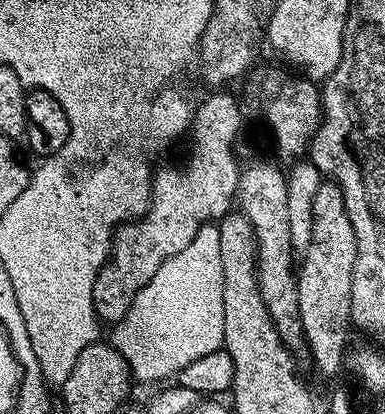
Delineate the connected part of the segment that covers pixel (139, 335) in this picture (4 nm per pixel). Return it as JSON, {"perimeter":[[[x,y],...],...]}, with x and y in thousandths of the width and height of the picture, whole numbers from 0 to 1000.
{"perimeter":[[[535,543],[512,556],[486,601],[423,630],[413,659],[361,698],[330,766],[291,792],[288,833],[325,865],[353,923],[416,928],[447,918],[496,872],[577,845],[582,744],[569,553]]]}

